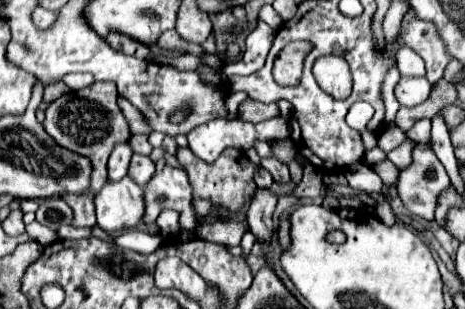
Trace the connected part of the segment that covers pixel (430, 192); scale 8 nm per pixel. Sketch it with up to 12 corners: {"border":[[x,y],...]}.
{"border":[[417,143],[399,177],[405,207],[435,219],[439,193],[449,187],[431,145]]}

